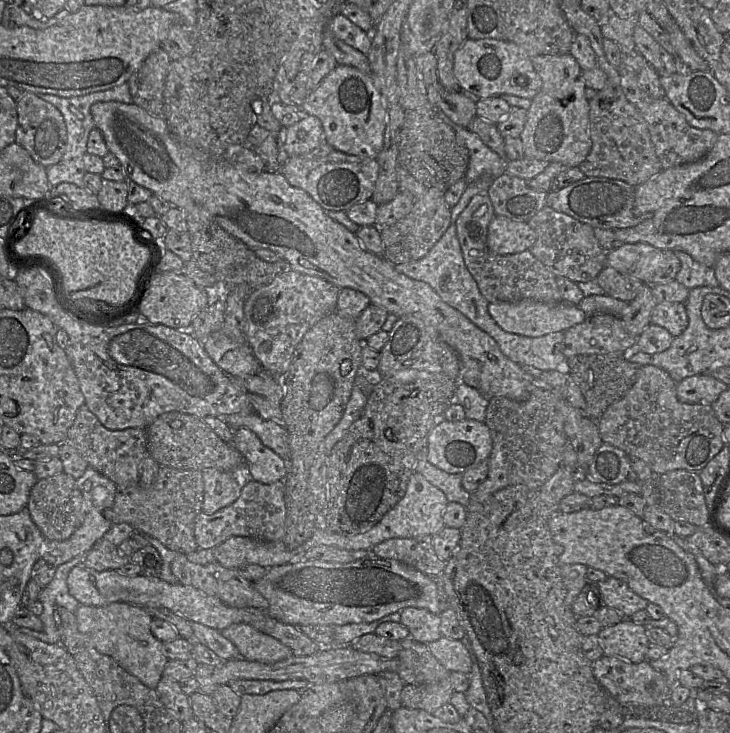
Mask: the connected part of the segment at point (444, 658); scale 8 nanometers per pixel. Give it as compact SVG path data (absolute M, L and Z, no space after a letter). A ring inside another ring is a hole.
M442 636L438 640L428 643L427 645L433 656L449 672L470 674L472 660L461 640Z

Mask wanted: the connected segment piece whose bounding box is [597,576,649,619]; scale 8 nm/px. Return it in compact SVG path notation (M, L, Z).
M615 577L597 583L602 604L613 608L629 619L634 613L646 610L649 601L634 593L629 586Z

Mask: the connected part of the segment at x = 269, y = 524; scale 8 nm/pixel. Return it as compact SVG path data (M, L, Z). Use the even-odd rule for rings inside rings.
M244 481L240 496L232 504L214 512L201 512L195 519L195 540L199 549L213 549L233 536L246 536L262 541L282 541L285 537L285 484Z

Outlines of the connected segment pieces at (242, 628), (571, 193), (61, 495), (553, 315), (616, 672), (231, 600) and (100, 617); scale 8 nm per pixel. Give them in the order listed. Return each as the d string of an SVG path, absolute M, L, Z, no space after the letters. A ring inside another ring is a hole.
M235 623L220 631L238 649L242 658L275 663L293 656L289 647L247 623Z
M584 177L558 191L549 191L546 205L592 228L622 229L636 226L645 219L635 207L635 187L617 179Z
M64 472L39 479L30 491L27 508L43 536L52 541L68 539L85 517L85 501L76 479Z
M529 299L489 302L487 310L492 319L504 331L529 337L540 337L553 332L566 331L582 323L588 317L577 305L566 302L547 304Z
M602 656L592 663L592 670L599 684L623 705L668 705L671 689L665 675L653 668L648 660L632 663L622 659Z
M178 553L171 562L171 572L179 583L192 586L231 607L256 608L263 611L266 611L269 607L268 601L254 586L256 580L246 579L236 568L228 568L217 562L206 565L197 564L189 561L185 554Z
M124 602L104 606L78 605L75 611L77 627L101 653L110 656L122 668L155 689L164 675L168 658L162 651L163 642L150 629L152 616L145 608Z

